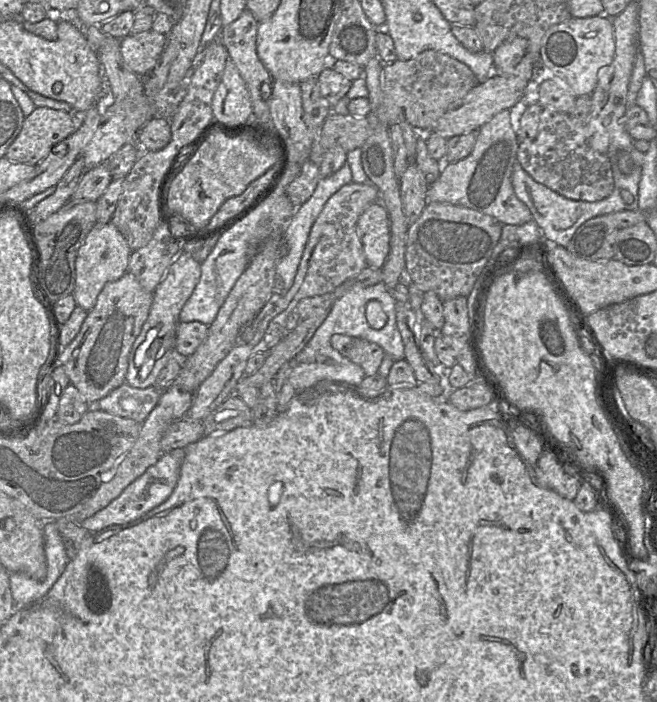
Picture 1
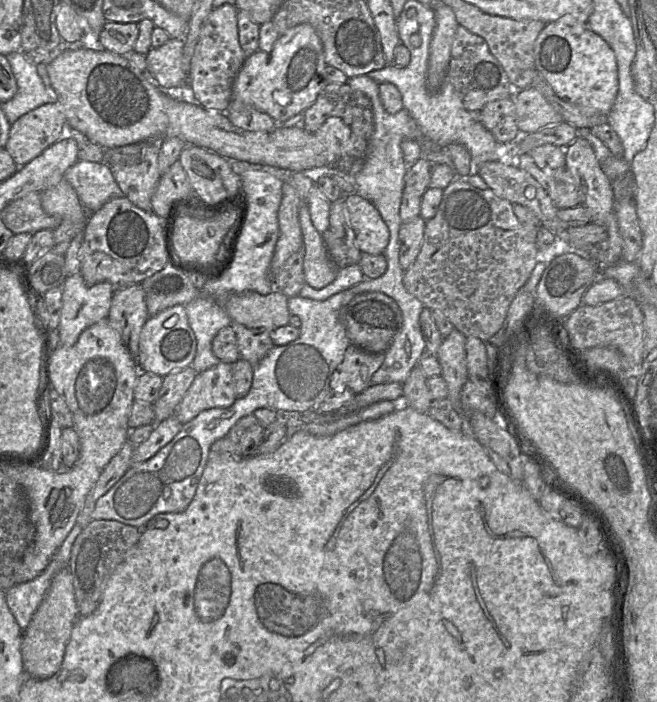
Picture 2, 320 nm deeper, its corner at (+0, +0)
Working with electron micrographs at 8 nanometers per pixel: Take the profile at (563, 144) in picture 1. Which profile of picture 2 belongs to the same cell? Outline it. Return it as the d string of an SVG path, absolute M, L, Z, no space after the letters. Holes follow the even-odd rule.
M530 153L518 158L518 167L532 175L547 191L554 206L558 209L571 208L580 203L578 189L566 167L540 168Z

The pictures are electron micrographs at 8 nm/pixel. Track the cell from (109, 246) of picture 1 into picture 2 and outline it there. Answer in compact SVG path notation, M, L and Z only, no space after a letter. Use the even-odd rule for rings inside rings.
M80 272L69 275L62 288L62 311L57 329L61 346L72 346L85 329L108 317L115 291L109 282L88 286Z

